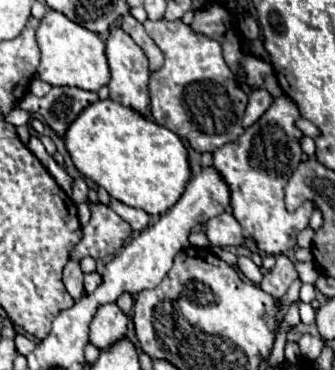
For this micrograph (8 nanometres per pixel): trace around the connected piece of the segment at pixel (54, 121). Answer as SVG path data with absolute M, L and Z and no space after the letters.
M52 87L46 97L28 93L22 99L20 107L34 115L40 115L42 121L50 125L58 137L64 137L70 123L94 101L98 101L98 95L92 91L78 87Z

